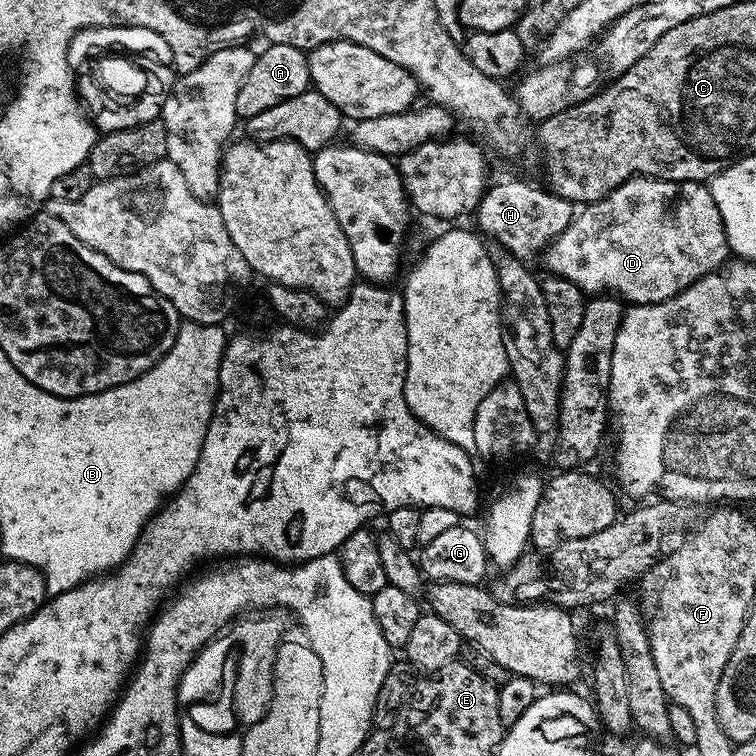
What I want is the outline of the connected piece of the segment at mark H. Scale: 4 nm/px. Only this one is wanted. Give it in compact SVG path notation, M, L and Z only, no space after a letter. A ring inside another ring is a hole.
M504 180L501 184L493 183L474 213L474 219L480 223L479 231L497 240L503 251L509 256L516 257L524 262L527 256L543 253L552 240L566 230L572 221L574 205L568 200L563 200L547 187L535 188L524 180Z

